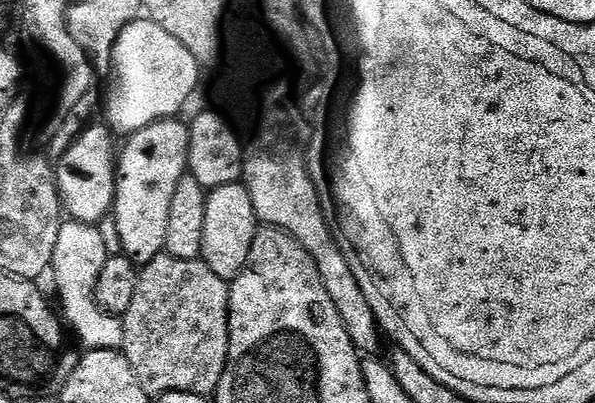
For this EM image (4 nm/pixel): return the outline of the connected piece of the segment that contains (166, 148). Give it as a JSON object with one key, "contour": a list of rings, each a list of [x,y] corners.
{"contour":[[[165,119],[163,121],[155,121],[146,127],[142,127],[137,133],[131,134],[127,138],[128,141],[124,145],[124,150],[119,150],[118,164],[116,167],[116,200],[114,202],[114,217],[116,213],[116,233],[120,236],[120,245],[123,252],[137,266],[143,267],[148,265],[164,253],[164,244],[166,243],[166,219],[170,219],[170,198],[174,195],[174,187],[178,187],[178,179],[182,179],[188,173],[188,125],[180,122],[180,119]]]}

